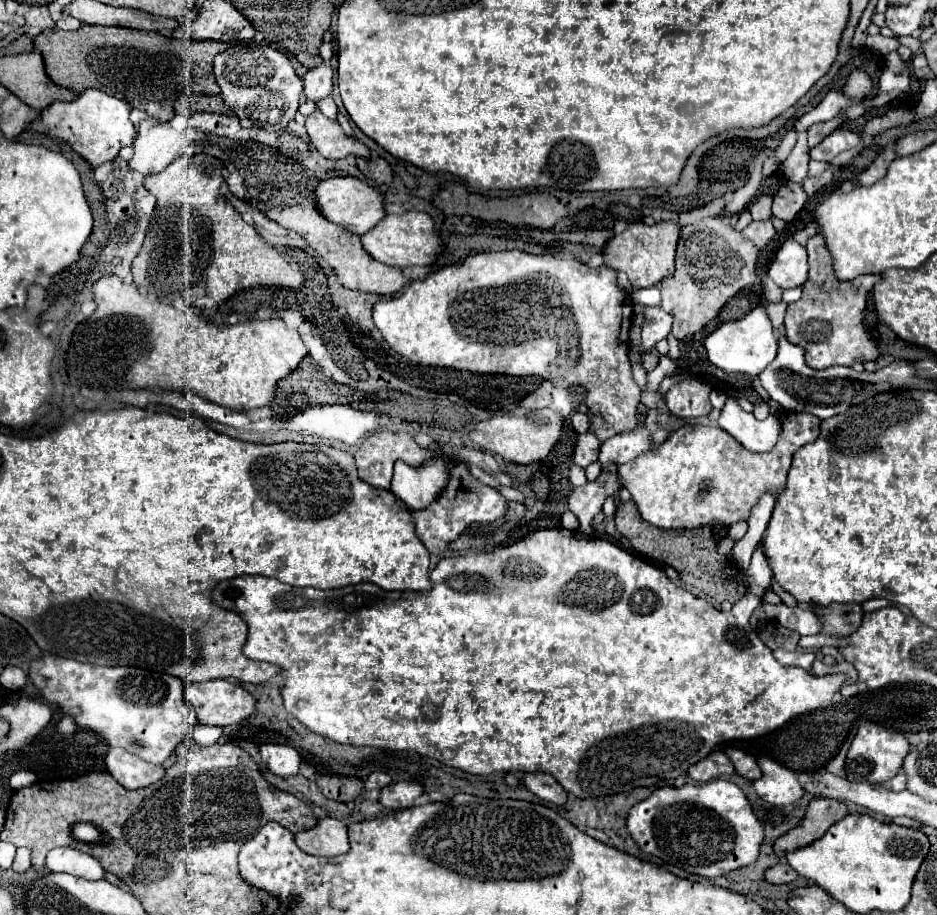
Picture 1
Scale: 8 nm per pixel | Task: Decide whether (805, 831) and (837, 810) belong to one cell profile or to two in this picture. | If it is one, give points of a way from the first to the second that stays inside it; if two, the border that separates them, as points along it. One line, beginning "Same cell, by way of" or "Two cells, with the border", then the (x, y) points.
Same cell, by way of (820, 819)

